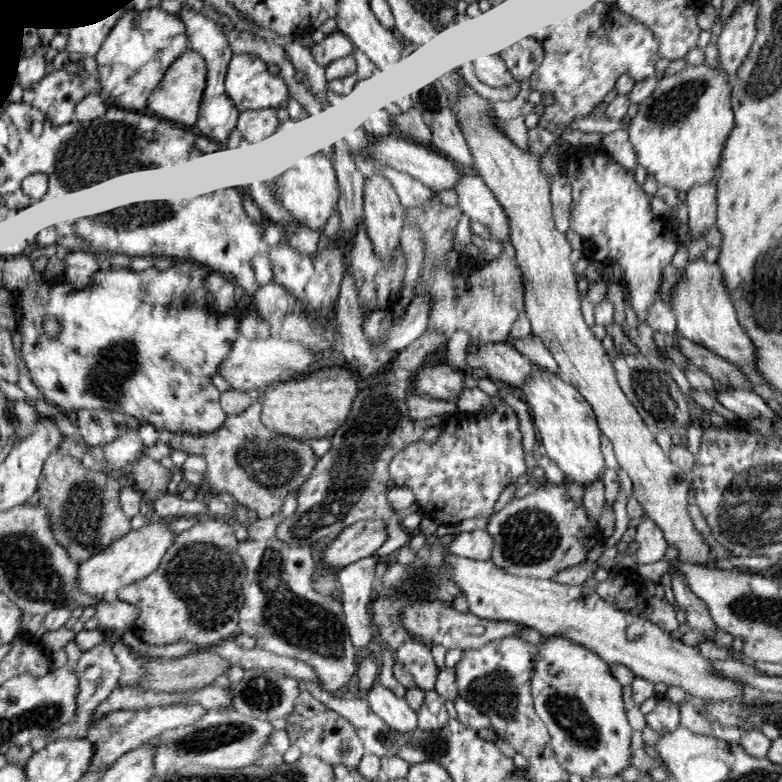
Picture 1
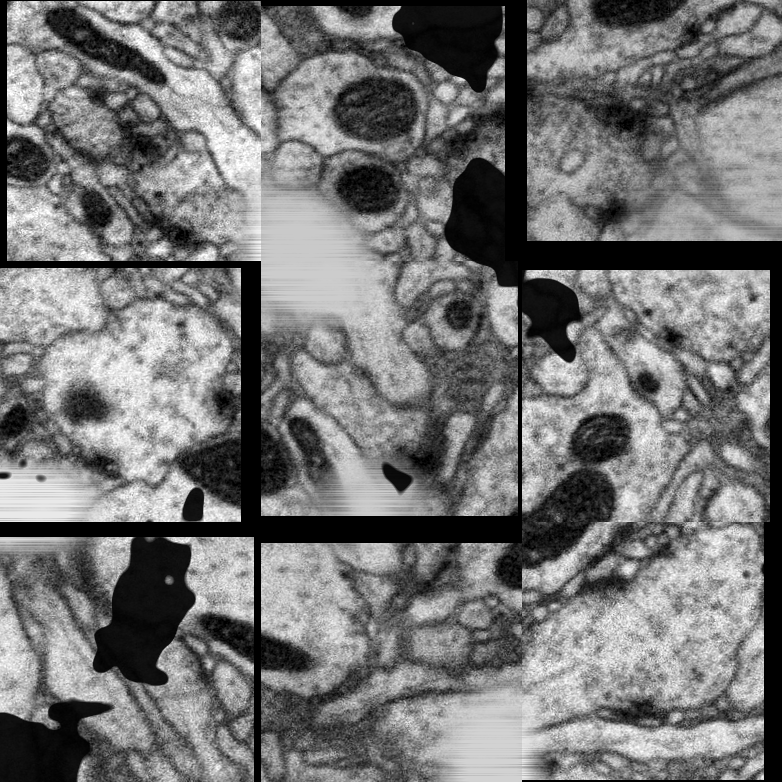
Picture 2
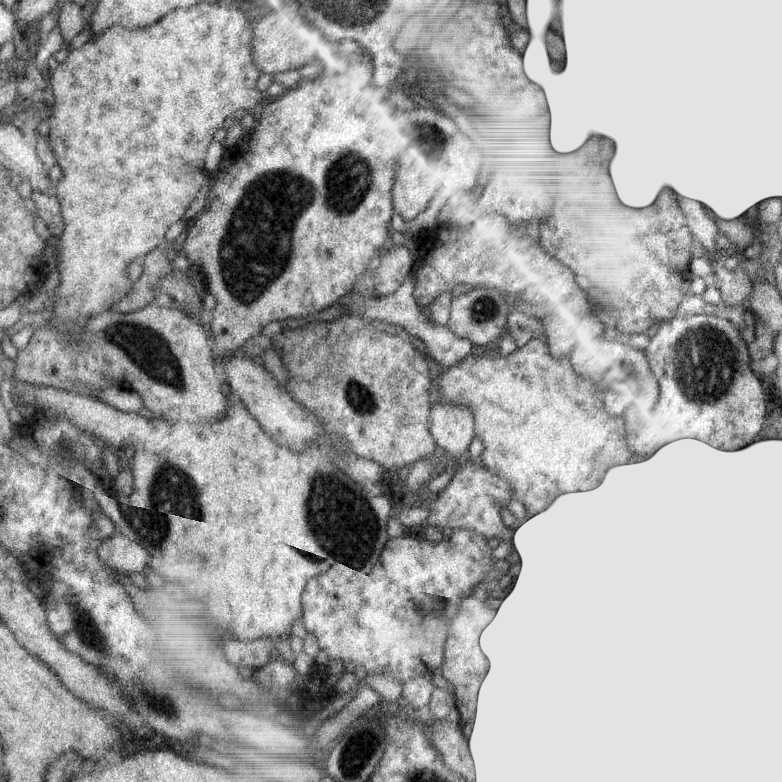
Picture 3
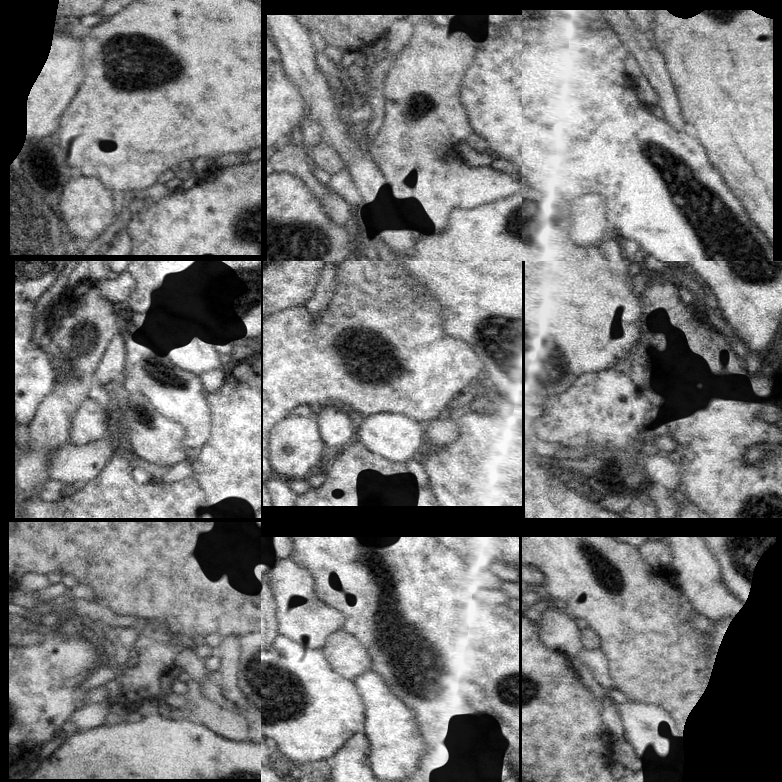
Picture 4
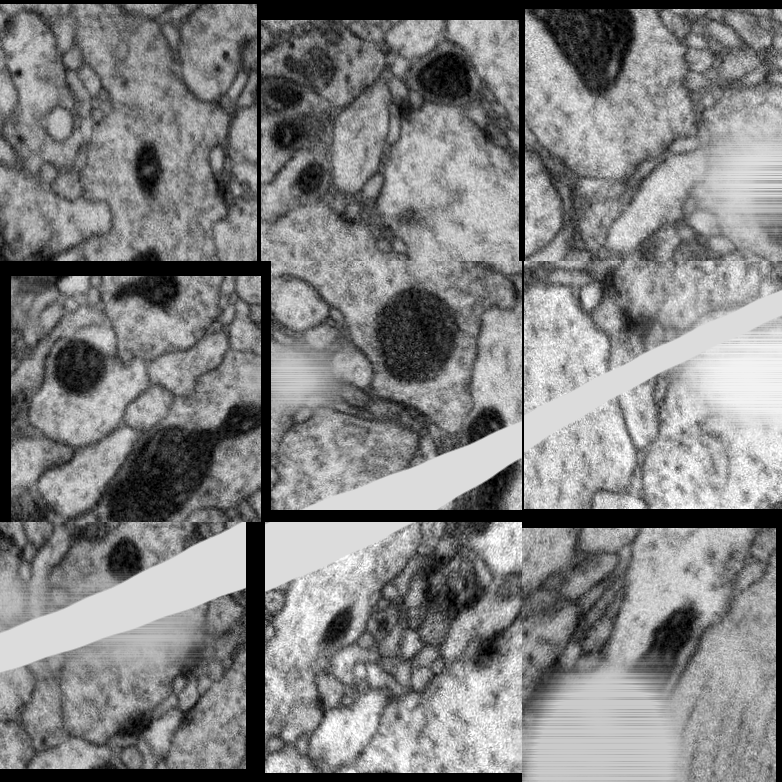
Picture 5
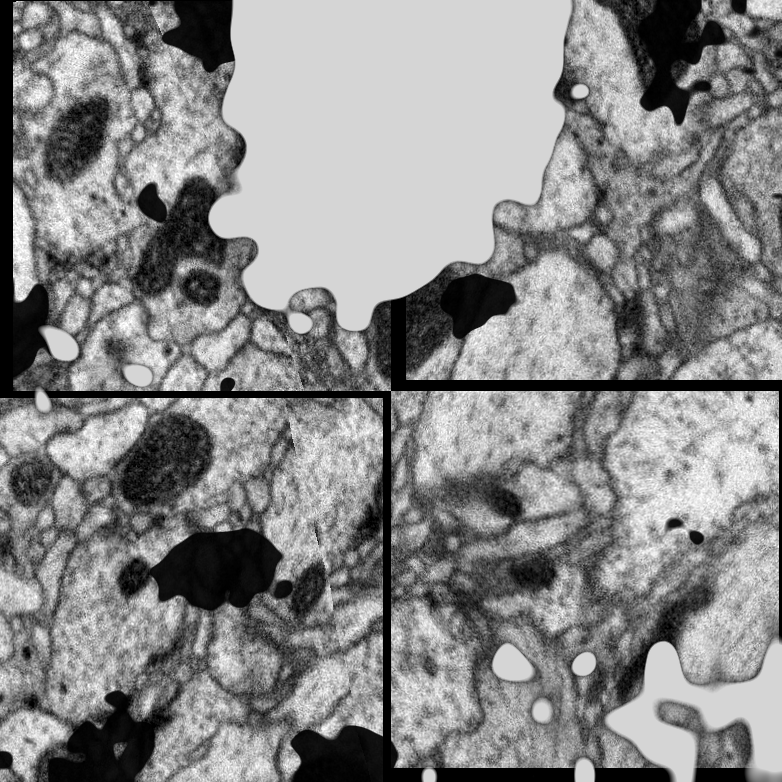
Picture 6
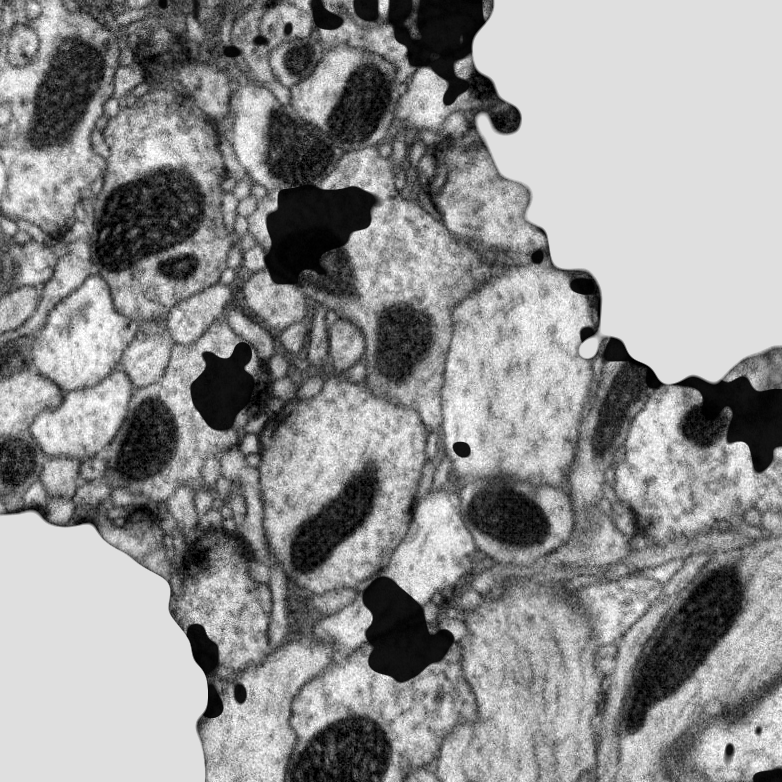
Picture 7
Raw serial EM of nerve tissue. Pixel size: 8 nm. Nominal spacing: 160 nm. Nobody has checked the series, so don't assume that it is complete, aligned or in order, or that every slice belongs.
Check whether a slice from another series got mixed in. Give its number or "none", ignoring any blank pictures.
1

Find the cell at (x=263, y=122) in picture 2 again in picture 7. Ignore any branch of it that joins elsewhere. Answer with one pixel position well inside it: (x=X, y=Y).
(x=89, y=421)

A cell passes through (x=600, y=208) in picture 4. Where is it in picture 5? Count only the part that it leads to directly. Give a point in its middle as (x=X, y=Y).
(x=602, y=532)

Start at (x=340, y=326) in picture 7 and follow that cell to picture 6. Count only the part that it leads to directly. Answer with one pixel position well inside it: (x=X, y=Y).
(x=349, y=336)

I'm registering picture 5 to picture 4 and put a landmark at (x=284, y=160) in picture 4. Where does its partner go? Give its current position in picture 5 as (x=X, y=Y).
(x=586, y=200)

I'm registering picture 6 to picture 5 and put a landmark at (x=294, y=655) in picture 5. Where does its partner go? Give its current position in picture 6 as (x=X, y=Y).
(x=253, y=652)

